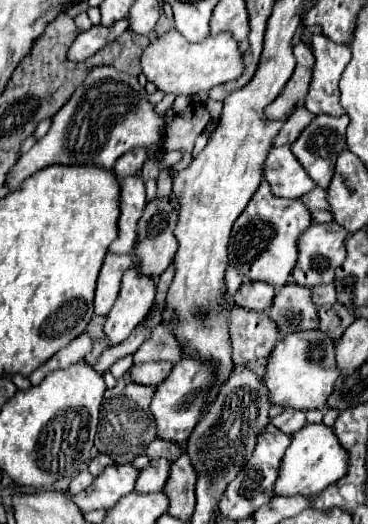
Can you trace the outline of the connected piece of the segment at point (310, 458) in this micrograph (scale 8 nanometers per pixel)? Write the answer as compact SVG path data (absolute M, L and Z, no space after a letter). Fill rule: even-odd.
M320 423L304 425L294 437L280 465L280 479L274 491L278 495L320 495L326 487L340 481L348 473L348 451L336 439L332 427Z

